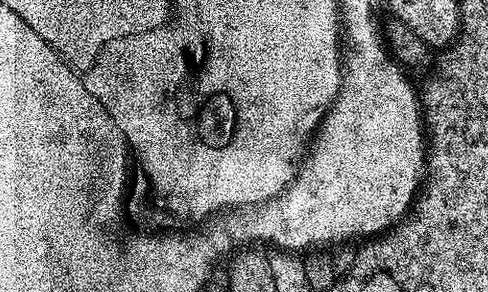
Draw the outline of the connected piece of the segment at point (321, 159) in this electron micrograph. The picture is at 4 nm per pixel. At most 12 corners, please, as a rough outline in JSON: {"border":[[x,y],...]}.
{"border":[[374,60],[352,80],[304,184],[274,196],[289,249],[376,238],[426,172],[417,89]]}

